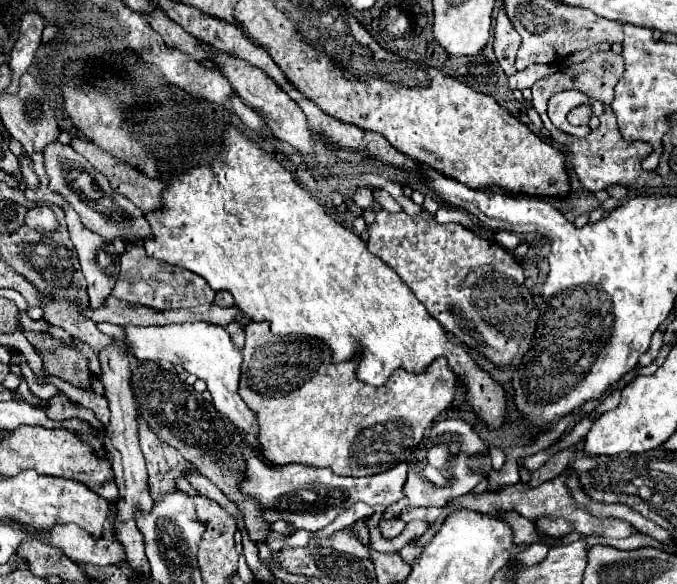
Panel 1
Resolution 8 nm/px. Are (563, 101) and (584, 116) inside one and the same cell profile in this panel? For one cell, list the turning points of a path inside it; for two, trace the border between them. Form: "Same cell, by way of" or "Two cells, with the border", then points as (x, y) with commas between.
Two cells, with the border (588, 123), (582, 124), (581, 126), (574, 126), (573, 124), (570, 124), (568, 122), (568, 114), (578, 106), (588, 105), (592, 109), (593, 115)

